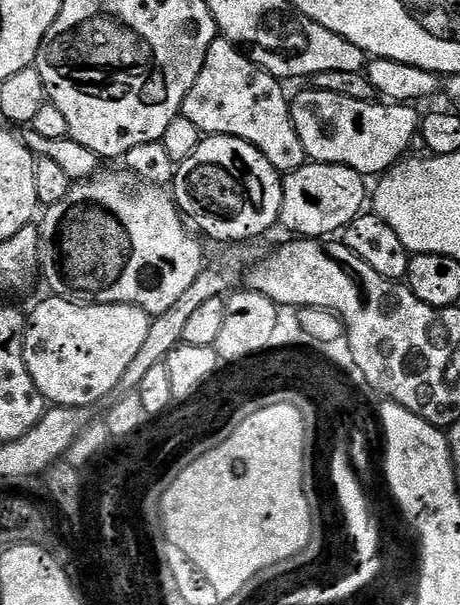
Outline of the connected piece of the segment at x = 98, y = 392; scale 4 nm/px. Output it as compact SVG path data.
M48 297L28 316L25 364L41 396L58 407L87 407L118 390L127 365L143 347L151 316L126 303L73 303Z

